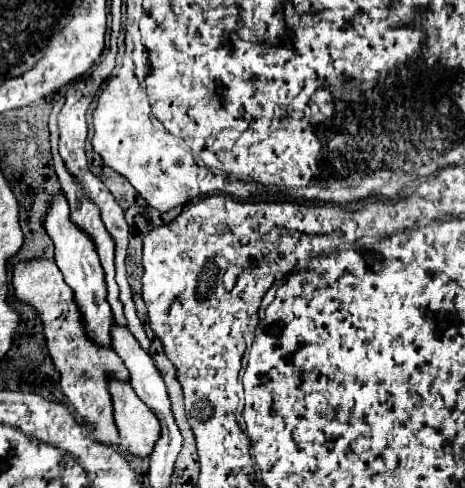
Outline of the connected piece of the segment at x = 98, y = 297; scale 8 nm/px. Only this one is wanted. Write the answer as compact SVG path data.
M62 191L56 193L48 203L48 211L46 211L46 219L44 219L46 231L56 245L54 261L60 267L64 281L72 287L72 291L76 295L76 303L80 305L80 311L84 315L84 325L86 325L88 337L100 345L110 345L112 311L106 301L104 271L100 267L100 259L96 257L96 245L92 243L92 239L88 239L88 235L84 235L84 231L80 231L80 227L76 227L76 223L72 223L68 211L70 211L70 207L68 207L68 199L64 199L64 193Z

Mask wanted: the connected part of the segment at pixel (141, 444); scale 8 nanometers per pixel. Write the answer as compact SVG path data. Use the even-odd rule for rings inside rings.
M112 381L110 391L120 447L130 455L148 457L156 447L156 439L160 439L160 423L156 415L138 399L130 385Z

